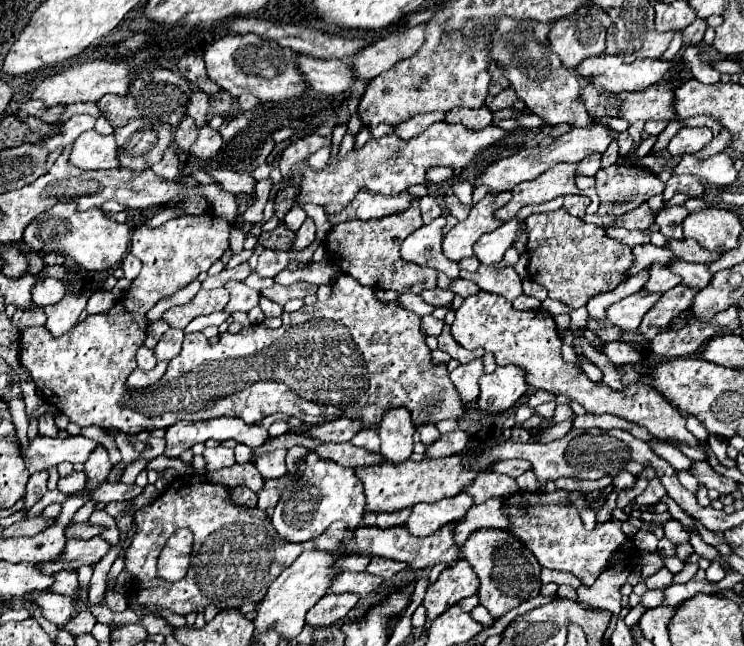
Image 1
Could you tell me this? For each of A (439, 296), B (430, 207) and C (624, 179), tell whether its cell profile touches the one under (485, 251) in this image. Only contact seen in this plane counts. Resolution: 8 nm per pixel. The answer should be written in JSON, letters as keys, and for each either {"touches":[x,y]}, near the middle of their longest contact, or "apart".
{"A":"apart","B":"apart","C":"apart"}

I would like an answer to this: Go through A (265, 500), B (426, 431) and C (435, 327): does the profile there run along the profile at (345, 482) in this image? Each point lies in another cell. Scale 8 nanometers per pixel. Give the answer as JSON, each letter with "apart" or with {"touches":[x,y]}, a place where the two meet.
{"A":{"touches":[283,491]},"B":"apart","C":"apart"}

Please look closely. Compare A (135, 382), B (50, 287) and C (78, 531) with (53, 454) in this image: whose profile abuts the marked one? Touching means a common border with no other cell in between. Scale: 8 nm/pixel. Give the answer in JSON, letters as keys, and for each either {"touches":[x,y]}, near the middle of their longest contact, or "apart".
{"A":"apart","B":"apart","C":"apart"}

